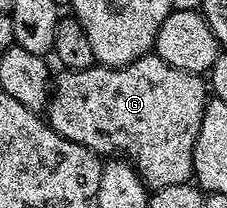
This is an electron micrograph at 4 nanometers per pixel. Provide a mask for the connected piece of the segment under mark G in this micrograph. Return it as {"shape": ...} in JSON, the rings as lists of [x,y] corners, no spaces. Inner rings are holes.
{"shape":[[[154,55],[128,65],[69,69],[60,74],[56,81],[54,78],[45,106],[51,128],[97,154],[125,154],[148,190],[192,180],[195,144],[209,100],[208,82],[200,74],[169,67]]]}

